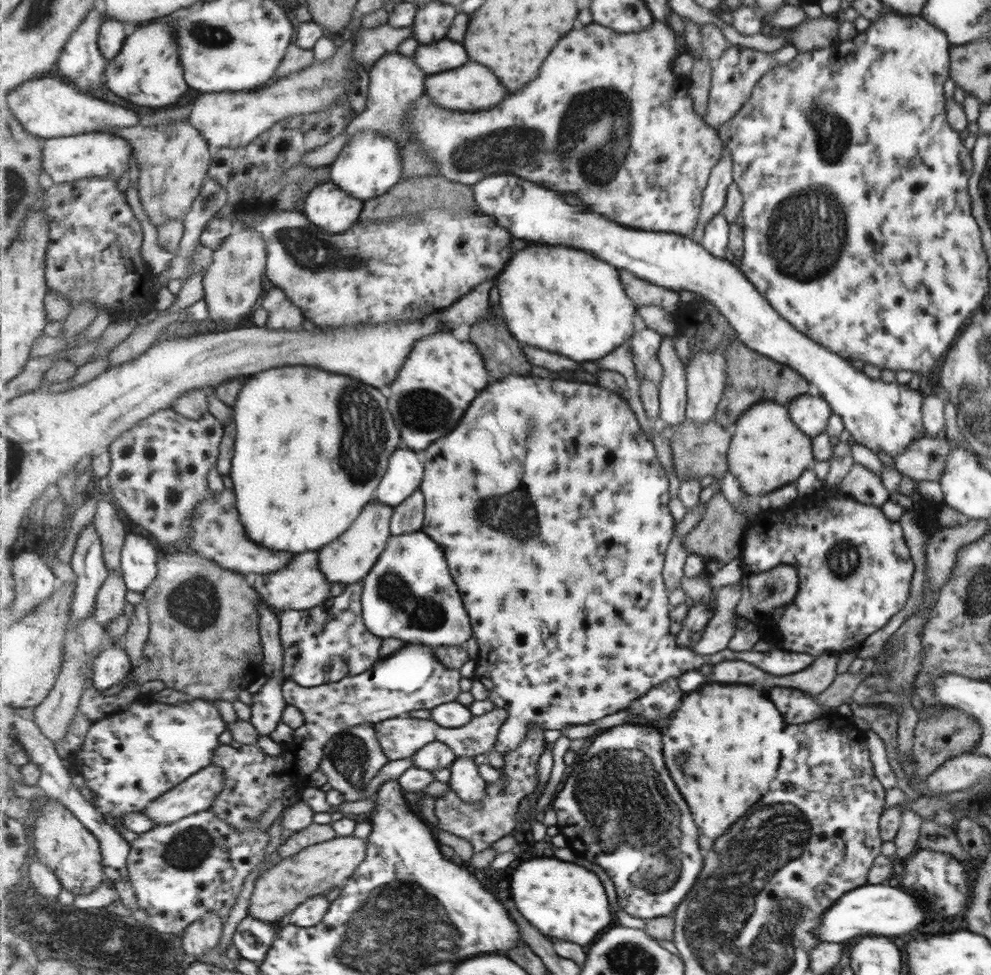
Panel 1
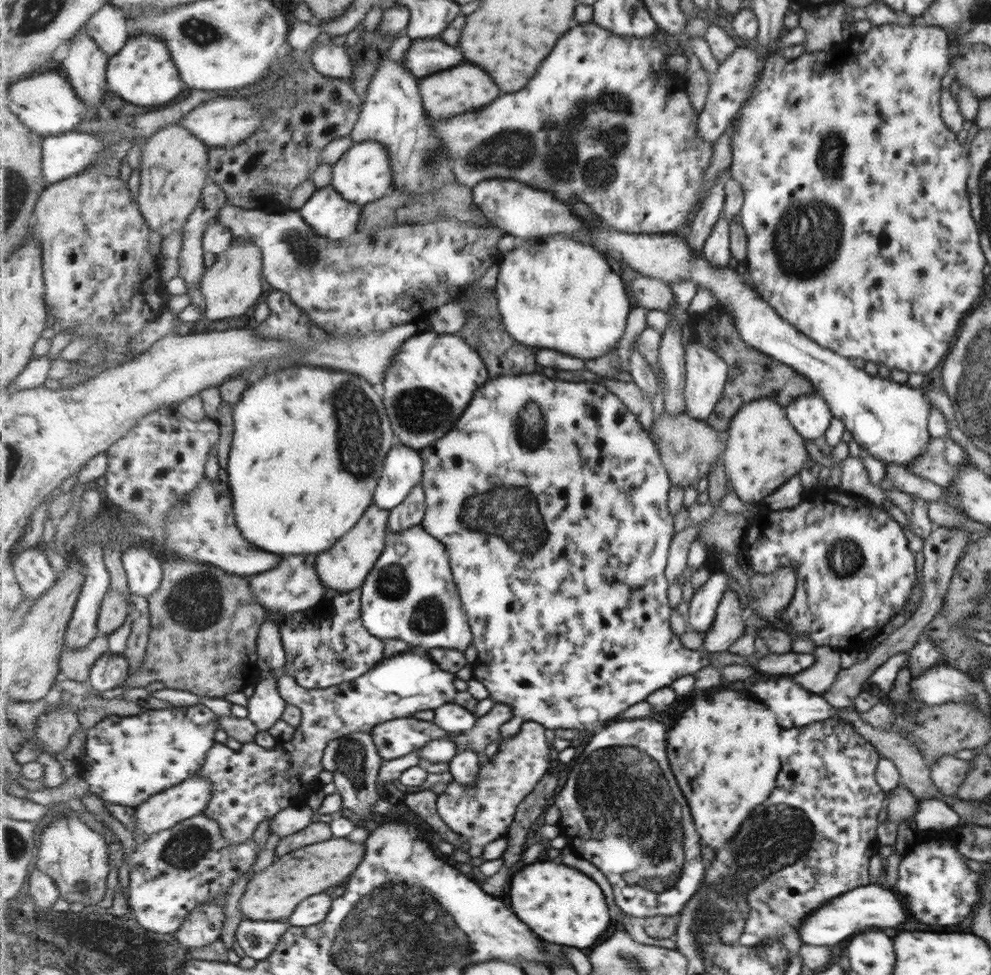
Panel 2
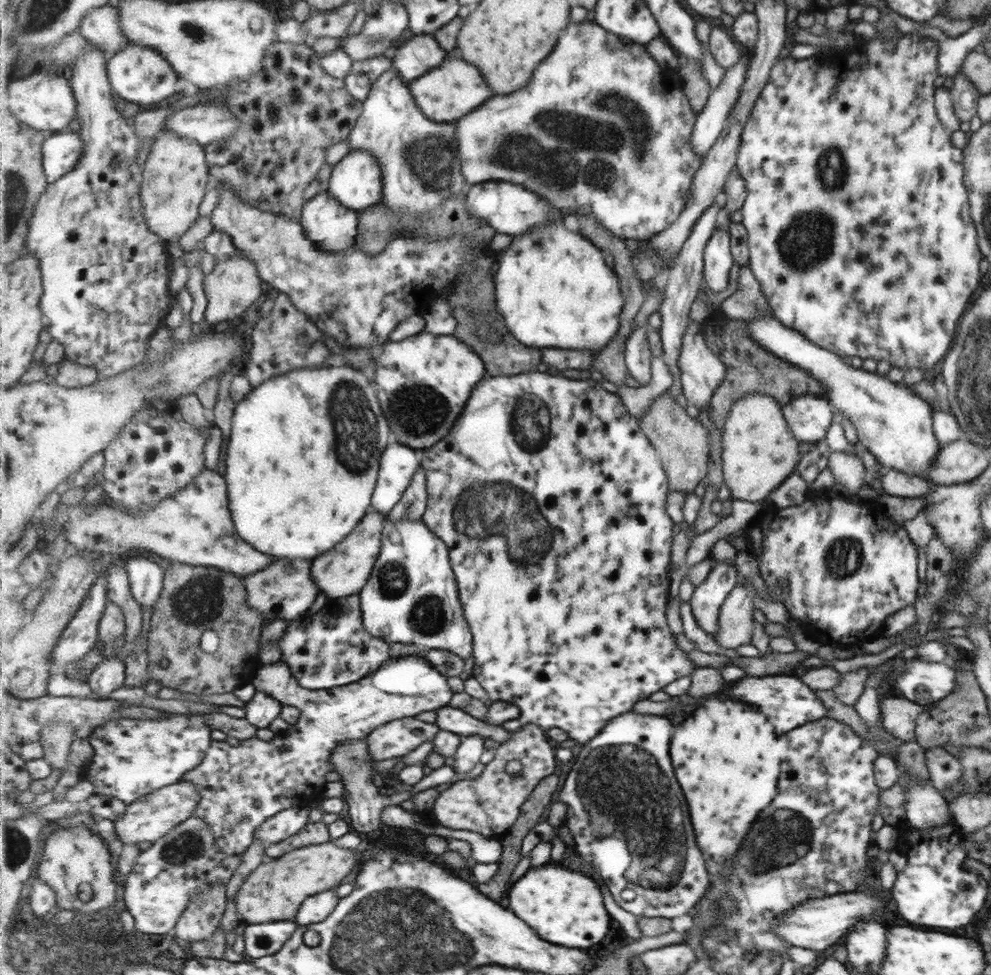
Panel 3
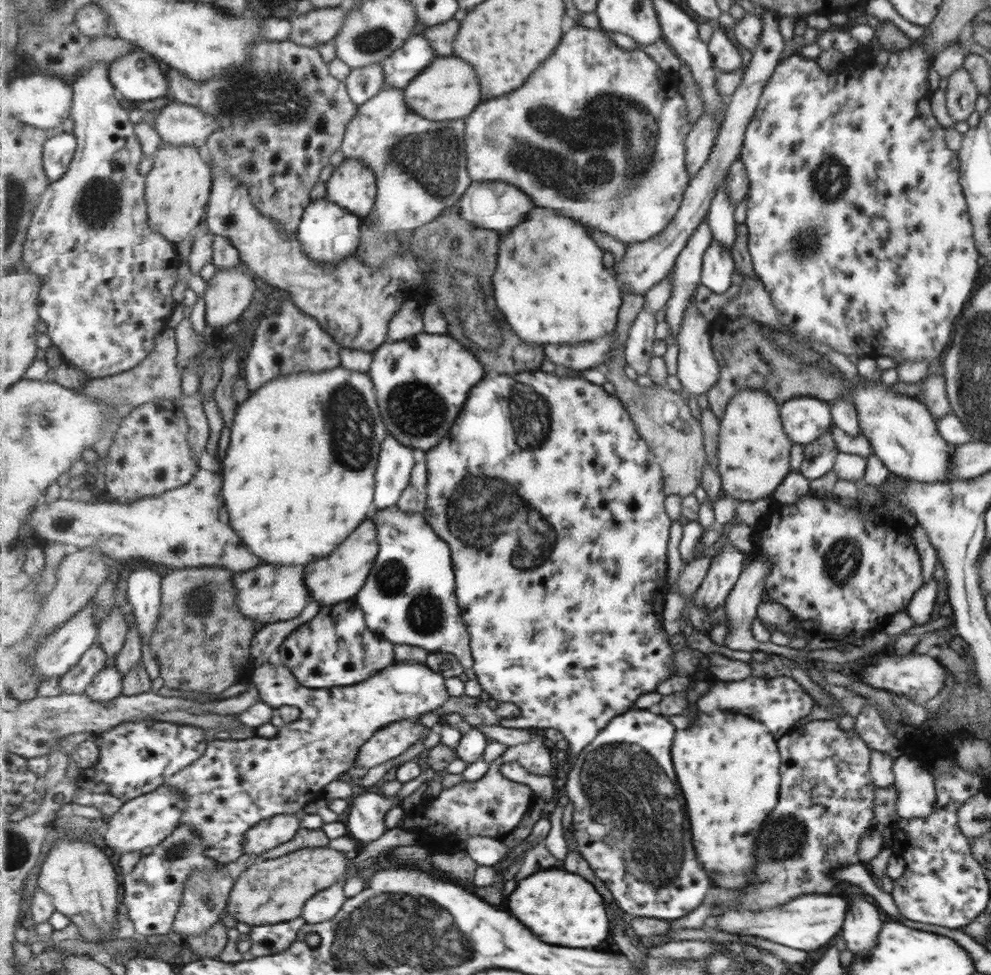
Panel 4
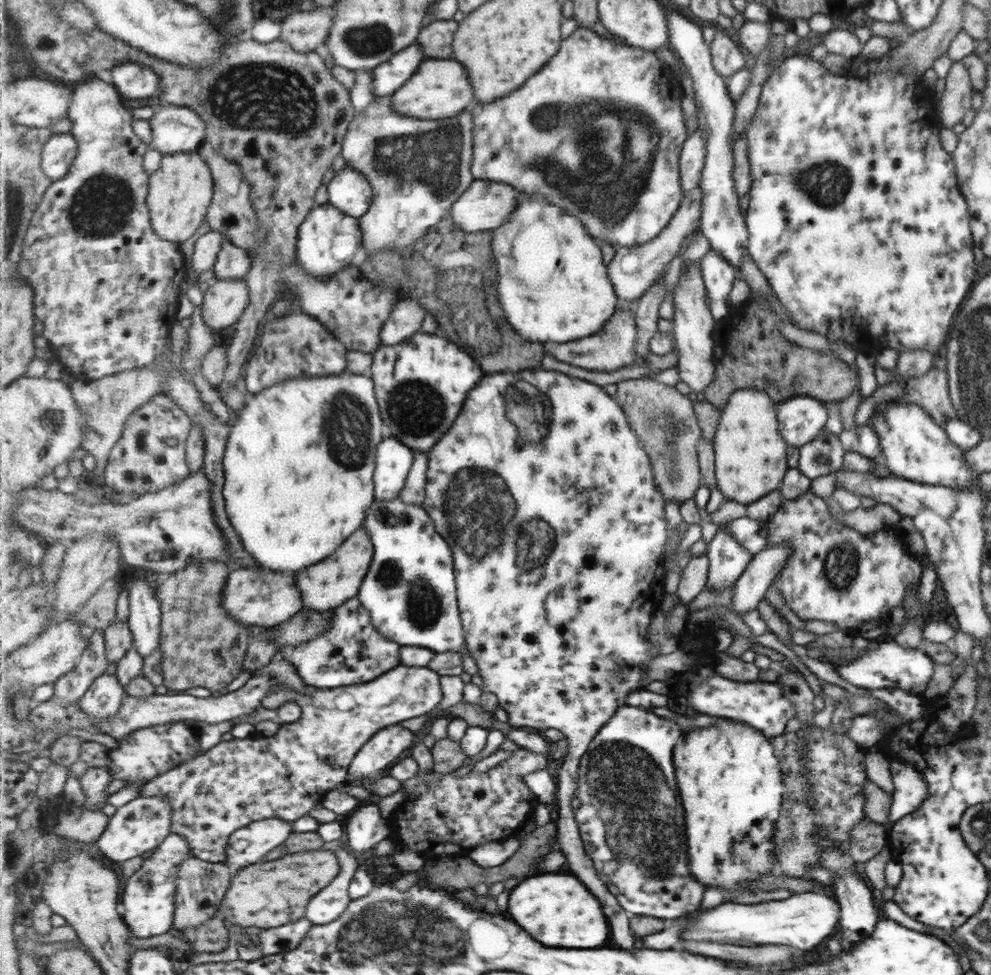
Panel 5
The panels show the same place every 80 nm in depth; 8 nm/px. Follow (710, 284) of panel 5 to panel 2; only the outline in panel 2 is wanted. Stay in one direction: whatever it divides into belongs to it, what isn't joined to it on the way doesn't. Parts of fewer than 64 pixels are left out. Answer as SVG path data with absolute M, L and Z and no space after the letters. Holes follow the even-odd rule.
M719 217L711 227L707 238L704 240L701 252L710 262L712 267L727 267L730 250L728 247L728 225L729 221Z

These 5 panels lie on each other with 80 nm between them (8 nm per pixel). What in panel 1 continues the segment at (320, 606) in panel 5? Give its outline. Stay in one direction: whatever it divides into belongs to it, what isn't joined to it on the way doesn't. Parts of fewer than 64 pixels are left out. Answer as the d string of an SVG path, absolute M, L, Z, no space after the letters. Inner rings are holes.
M375 498L367 507L361 511L357 520L353 522L341 540L335 540L333 544L325 546L320 552L321 570L325 576L329 576L331 582L341 582L345 586L363 582L364 578L376 566L380 556L388 546L388 541L392 539L392 518L396 507L383 504Z

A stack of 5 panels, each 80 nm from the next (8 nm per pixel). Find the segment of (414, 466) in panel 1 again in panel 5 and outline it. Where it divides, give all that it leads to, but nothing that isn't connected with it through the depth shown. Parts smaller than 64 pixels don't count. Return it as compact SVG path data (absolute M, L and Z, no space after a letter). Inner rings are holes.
M385 438L376 455L376 500L396 500L408 482L415 460L412 448L397 438Z

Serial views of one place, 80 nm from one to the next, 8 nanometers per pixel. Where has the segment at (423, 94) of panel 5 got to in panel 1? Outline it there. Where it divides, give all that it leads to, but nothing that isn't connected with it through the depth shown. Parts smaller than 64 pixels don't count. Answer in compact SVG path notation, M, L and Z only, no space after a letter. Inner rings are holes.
M467 62L459 68L429 75L426 80L426 91L439 106L447 110L470 113L493 110L510 95L505 84L493 74L493 70L477 62Z

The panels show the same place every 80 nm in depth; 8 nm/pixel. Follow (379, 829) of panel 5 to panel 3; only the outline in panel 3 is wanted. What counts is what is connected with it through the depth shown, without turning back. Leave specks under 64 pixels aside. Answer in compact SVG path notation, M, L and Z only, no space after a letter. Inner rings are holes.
M347 739L336 746L332 754L332 765L334 770L343 776L343 797L348 804L348 816L351 820L352 830L361 834L373 834L377 830L385 830L382 814L384 808L389 804L395 804L395 798L379 792L378 776L375 772L375 762L370 755L367 739Z

